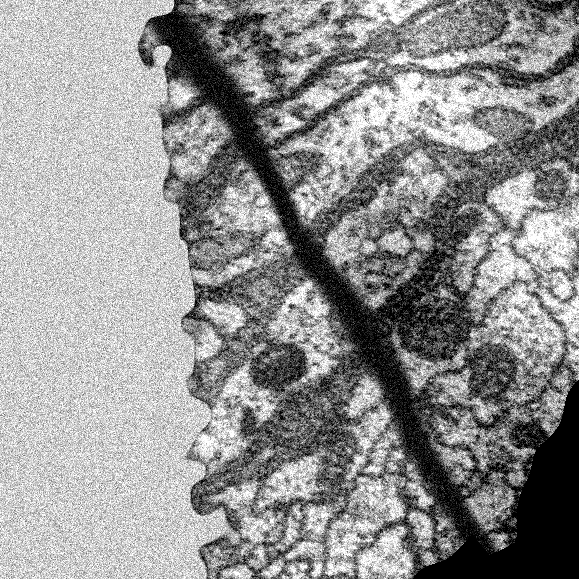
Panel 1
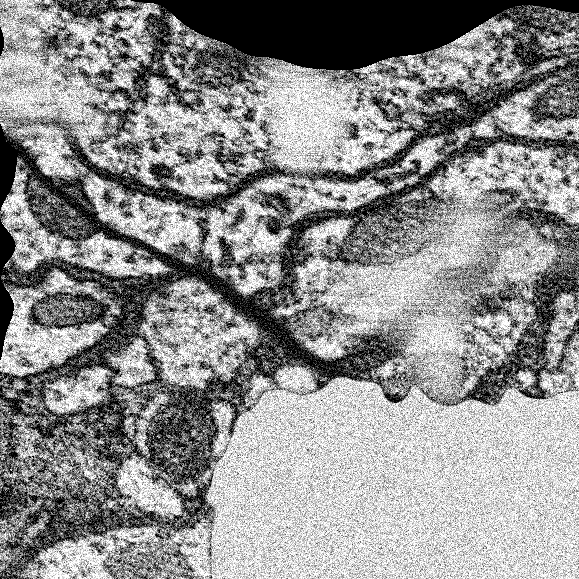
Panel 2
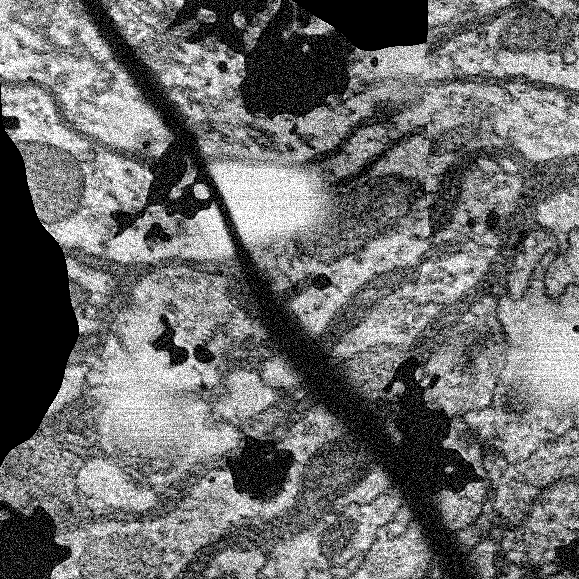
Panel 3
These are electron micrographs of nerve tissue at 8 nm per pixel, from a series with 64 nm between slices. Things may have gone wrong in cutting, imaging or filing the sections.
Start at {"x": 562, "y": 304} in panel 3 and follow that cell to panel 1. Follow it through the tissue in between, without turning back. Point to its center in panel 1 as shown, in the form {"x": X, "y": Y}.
{"x": 502, "y": 268}

